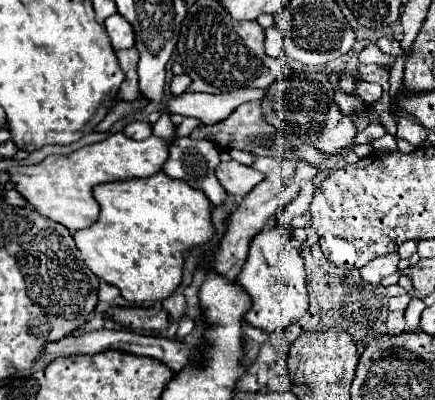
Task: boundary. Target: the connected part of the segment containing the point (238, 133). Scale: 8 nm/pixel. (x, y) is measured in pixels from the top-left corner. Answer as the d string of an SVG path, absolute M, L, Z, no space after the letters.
M260 100L254 102L246 102L242 106L238 106L238 110L234 110L226 120L212 124L212 126L196 126L190 134L196 140L212 140L218 144L220 150L244 150L250 152L254 156L274 156L274 158L284 158L284 160L304 160L312 166L320 166L322 162L326 162L330 156L322 154L320 150L314 150L314 146L302 142L296 136L286 136L276 132L274 126L270 126L264 116L262 116L262 108L260 108Z

